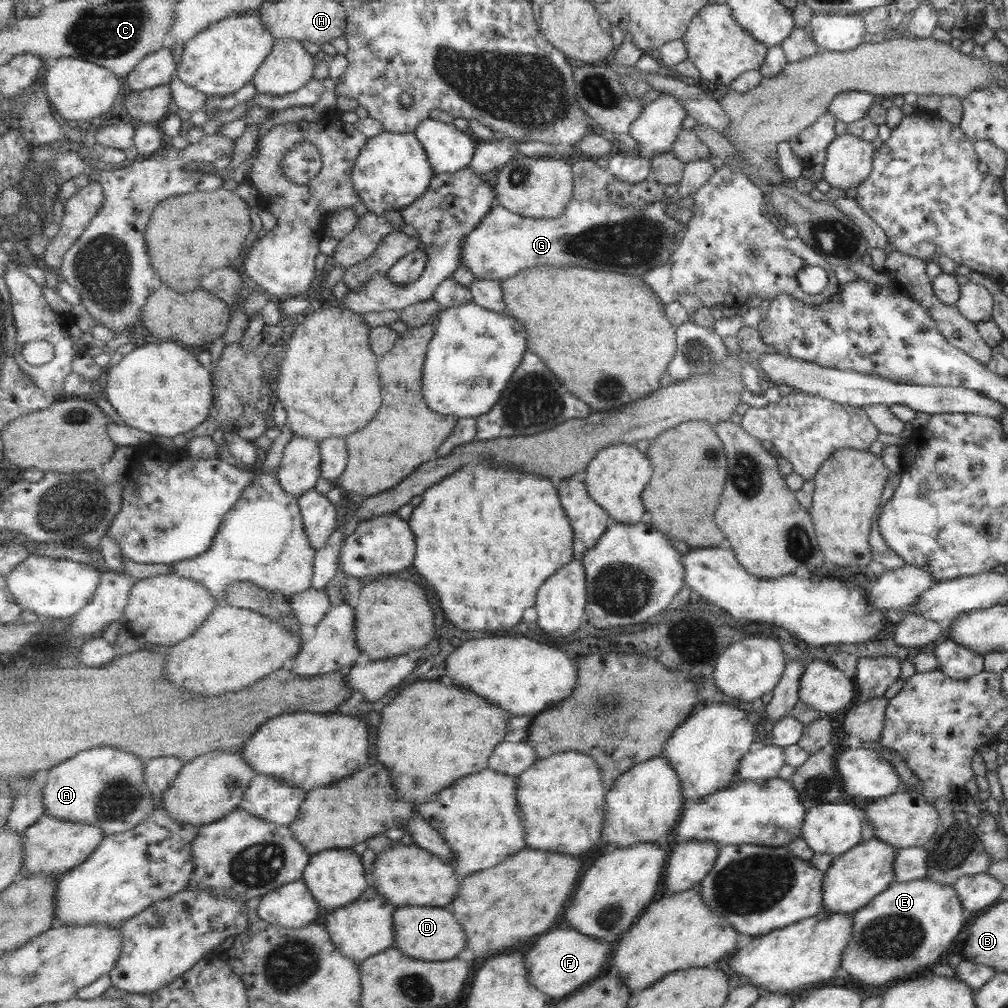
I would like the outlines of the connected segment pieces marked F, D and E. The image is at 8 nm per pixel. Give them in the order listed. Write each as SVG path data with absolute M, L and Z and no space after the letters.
M558 926L553 932L540 936L526 956L526 966L530 969L530 980L544 992L552 1002L565 999L579 986L595 978L599 970L606 966L612 957L613 949L609 942L594 936L579 934L572 926Z
M434 906L399 907L394 913L394 946L413 958L429 961L445 961L466 954L467 934L450 908Z
M925 878L905 882L891 881L885 890L871 898L865 906L850 913L850 937L842 950L838 966L855 982L865 984L883 984L891 978L905 976L917 970L917 966L936 962L939 954L948 948L953 938L963 928L967 916L952 885Z

